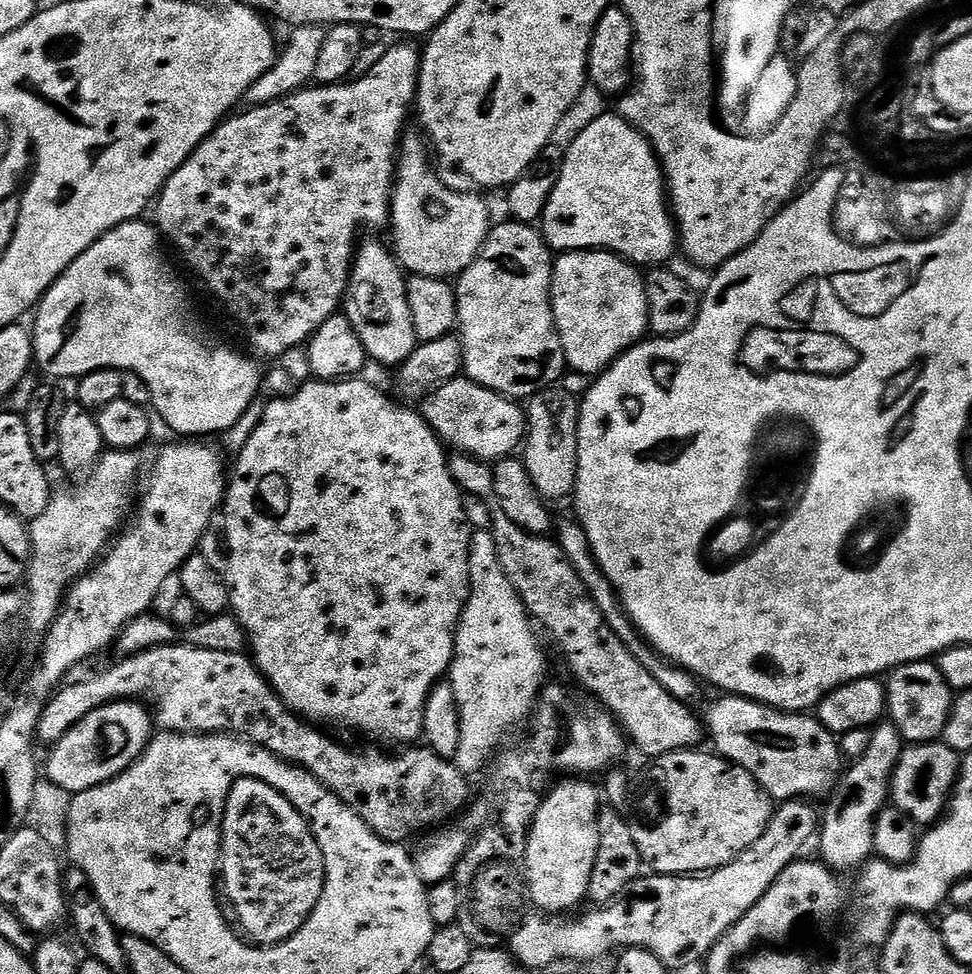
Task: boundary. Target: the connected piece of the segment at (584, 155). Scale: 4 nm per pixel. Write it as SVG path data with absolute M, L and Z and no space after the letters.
M618 114L612 116L600 116L597 120L592 120L576 137L572 140L572 145L567 145L564 161L560 167L558 174L558 182L554 186L554 190L550 194L550 198L546 202L546 210L542 217L542 235L548 247L557 253L565 252L591 252L599 250L602 252L612 252L615 256L621 256L633 266L641 266L640 264L648 264L647 266L664 266L667 260L671 258L675 252L678 252L678 229L674 223L674 217L670 211L670 200L666 195L666 181L664 179L664 170L660 167L659 160L656 159L655 152L652 151L652 144L637 129L633 128L628 121L624 120Z

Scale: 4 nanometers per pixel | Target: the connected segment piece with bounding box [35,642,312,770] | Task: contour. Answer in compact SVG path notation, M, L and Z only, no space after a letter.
M173 642L173 643L164 645L163 648L149 648L148 651L146 651L146 652L137 652L135 654L129 655L127 658L120 658L120 659L124 659L124 660L118 661L117 664L113 666L113 668L104 668L104 669L101 670L101 672L94 673L93 676L89 678L89 680L80 680L80 681L77 682L77 684L70 684L66 688L61 687L59 689L59 691L57 691L55 693L55 695L53 695L51 697L51 699L49 699L48 703L44 705L44 712L40 716L40 721L38 722L38 726L36 727L35 739L37 741L39 741L39 743L40 743L40 740L41 740L42 743L48 744L47 746L55 746L55 745L60 743L60 739L62 739L62 737L64 737L66 735L66 733L69 730L71 730L71 728L73 728L73 726L75 726L75 724L77 724L77 722L79 722L82 718L86 718L86 714L90 714L94 710L98 710L102 705L104 705L104 704L114 704L114 703L116 703L117 700L131 700L131 701L135 701L137 698L144 698L144 697L140 697L140 696L150 696L152 699L154 699L153 702L152 702L153 705L151 704L151 707L154 709L154 724L155 724L155 727L157 729L159 729L160 732L181 732L183 734L183 736L218 736L218 735L221 735L221 734L231 734L231 735L233 735L233 736L235 736L237 738L243 738L245 740L248 740L248 741L251 742L251 744L257 744L258 746L262 746L270 754L272 754L272 755L276 756L277 758L279 758L279 760L284 760L288 764L294 764L294 765L297 765L297 766L299 766L301 768L305 768L306 770L309 770L310 768L312 768L312 764L308 764L308 760L304 760L304 756L300 756L300 732L308 732L308 729L310 729L312 724L306 722L305 725L303 726L303 728L300 728L300 725L304 722L304 720L300 721L300 723L298 723L298 724L296 724L296 722L301 717L297 716L295 718L295 720L292 720L293 716L295 716L296 713L290 712L288 710L288 708L283 704L283 702L281 702L281 700L278 699L278 697L276 696L276 693L272 691L272 687L268 684L268 681L264 679L264 675L261 674L261 672L256 668L255 663L253 663L253 664L244 664L244 662L247 659L247 657L248 656L245 655L244 652L222 653L222 652L215 652L214 650L198 649L198 648L195 648L194 646L190 646L188 644L183 644L181 642Z

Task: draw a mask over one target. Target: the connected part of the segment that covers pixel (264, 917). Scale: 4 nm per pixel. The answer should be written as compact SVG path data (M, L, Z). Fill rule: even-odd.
M240 774L232 778L222 798L222 814L224 832L220 882L212 888L218 916L232 940L246 950L274 952L282 946L288 946L310 924L320 900L320 890L324 888L326 866L320 846L314 842L308 822L302 818L292 800L282 790L278 790L278 786L274 790L254 774Z

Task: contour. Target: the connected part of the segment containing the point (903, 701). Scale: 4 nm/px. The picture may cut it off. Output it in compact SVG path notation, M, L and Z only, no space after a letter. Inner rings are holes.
M919 660L893 668L886 676L887 715L909 745L939 741L952 713L954 693L932 660Z

